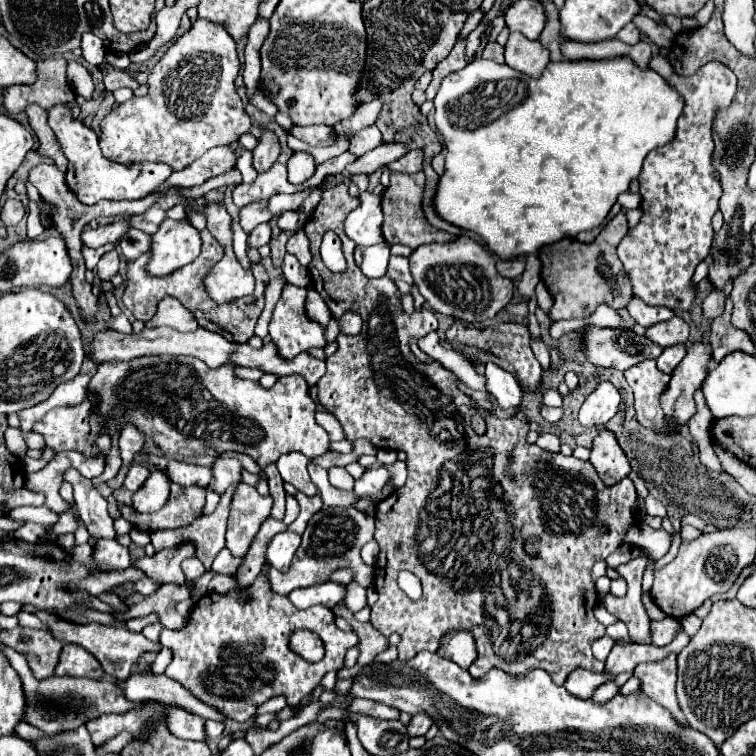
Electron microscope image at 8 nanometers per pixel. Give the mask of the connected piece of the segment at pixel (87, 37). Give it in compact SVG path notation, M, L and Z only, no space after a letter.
M87 32L83 34L83 40L81 40L81 50L83 50L83 58L93 64L93 66L101 66L103 64L103 56L105 56L105 46L101 42L99 36Z

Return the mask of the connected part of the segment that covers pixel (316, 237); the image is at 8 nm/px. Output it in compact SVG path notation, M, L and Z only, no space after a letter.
M341 182L341 184L337 184L335 188L323 192L323 198L321 198L319 206L313 210L311 218L309 218L307 224L303 226L303 230L305 230L305 234L307 234L309 242L311 242L311 254L313 254L313 258L317 258L323 232L327 232L327 230L337 232L337 236L339 236L345 244L353 242L353 240L349 240L349 238L345 236L345 232L343 232L343 222L345 222L345 216L347 216L357 204L359 204L357 198L349 196L345 182Z

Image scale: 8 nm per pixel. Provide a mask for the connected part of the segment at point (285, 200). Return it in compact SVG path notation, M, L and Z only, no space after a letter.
M308 188L293 194L275 194L269 200L267 209L271 211L273 215L288 210L295 211L313 190L315 190L315 188Z

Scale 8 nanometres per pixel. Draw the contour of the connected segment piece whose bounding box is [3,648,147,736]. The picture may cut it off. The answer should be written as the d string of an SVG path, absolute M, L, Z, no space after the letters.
M3 648L5 656L9 658L15 672L21 676L21 684L25 684L25 698L29 698L29 712L25 712L25 722L39 728L45 734L59 734L63 730L77 730L79 726L87 724L89 720L95 720L101 714L125 714L133 708L145 706L147 702L133 704L125 700L125 694L121 692L121 686L115 680L101 678L101 680L89 680L89 678L57 678L49 676L45 680L33 678L25 656L15 652L13 648Z

